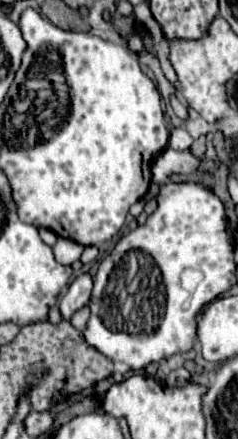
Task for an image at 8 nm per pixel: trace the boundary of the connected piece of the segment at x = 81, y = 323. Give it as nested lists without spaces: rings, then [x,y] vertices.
[[[83,307],[83,309],[79,309],[79,311],[73,313],[73,317],[71,317],[71,325],[73,325],[75,329],[83,331],[85,325],[87,325],[87,319],[89,319],[89,307]]]

